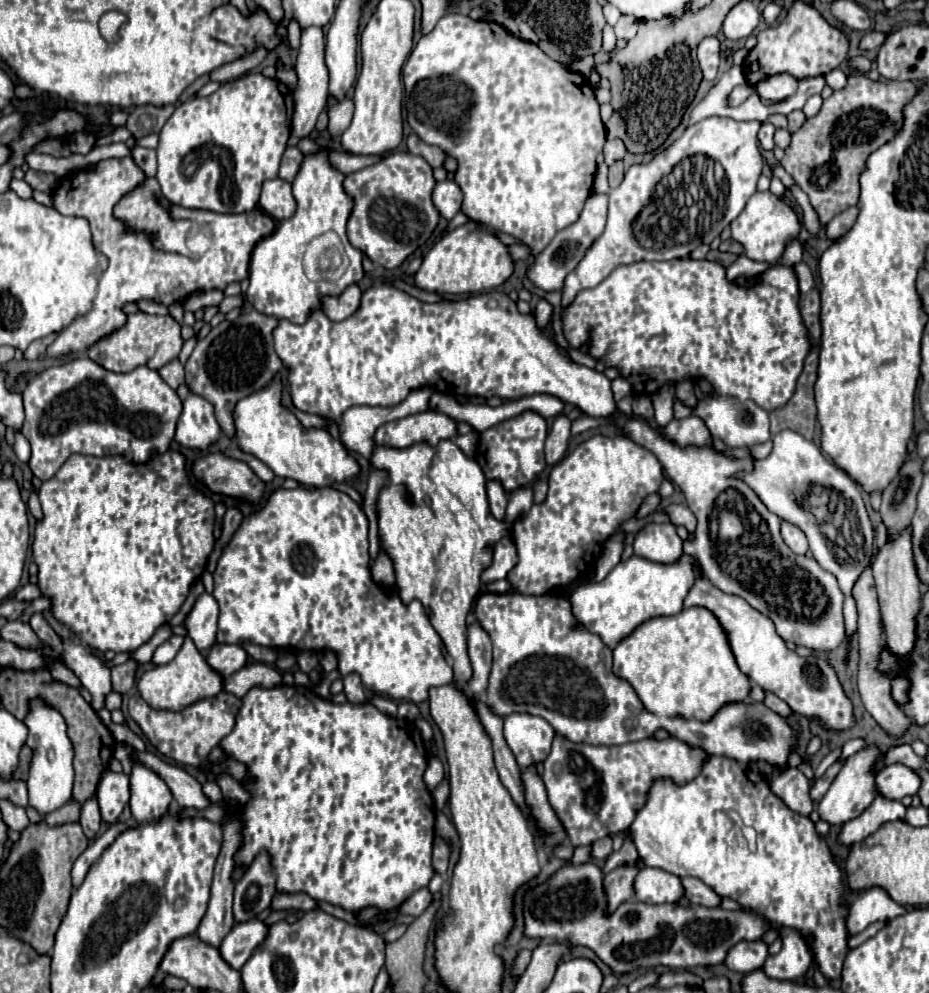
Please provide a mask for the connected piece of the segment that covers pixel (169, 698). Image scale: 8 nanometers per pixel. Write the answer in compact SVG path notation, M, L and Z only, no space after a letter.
M185 638L185 644L179 650L179 654L175 656L175 660L171 660L169 664L163 664L163 666L153 666L151 670L147 670L139 678L137 688L149 706L163 708L163 710L179 710L179 708L185 708L185 706L201 700L201 698L219 694L223 688L223 678L219 672L213 672L213 668L209 668L207 660L195 648L193 640Z

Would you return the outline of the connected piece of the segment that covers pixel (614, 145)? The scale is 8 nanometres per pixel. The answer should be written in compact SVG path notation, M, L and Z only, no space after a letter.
M615 138L615 140L607 140L607 144L605 144L605 148L603 148L603 154L605 154L605 162L607 162L607 164L613 164L613 162L625 158L627 148L625 148L623 140Z

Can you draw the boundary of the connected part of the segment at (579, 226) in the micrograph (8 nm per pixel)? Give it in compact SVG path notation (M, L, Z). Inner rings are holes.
M599 194L599 196L589 196L589 200L585 202L585 208L579 216L577 222L573 222L571 226L563 228L563 232L557 232L557 236L549 242L549 246L537 256L535 264L529 268L529 278L531 282L545 290L545 292L555 292L555 290L561 290L563 288L563 280L565 276L575 270L575 266L579 264L579 260L583 258L585 250L589 248L589 244L601 236L603 228L605 228L605 220L607 220L607 204L609 204L609 196L607 194Z

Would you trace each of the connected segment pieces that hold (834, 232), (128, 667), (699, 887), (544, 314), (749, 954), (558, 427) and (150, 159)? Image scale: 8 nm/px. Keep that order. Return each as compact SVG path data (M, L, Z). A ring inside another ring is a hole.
M857 206L849 208L849 210L841 212L841 214L837 214L837 216L827 224L827 228L825 228L827 238L829 238L829 240L841 238L841 236L843 236L843 234L853 226L855 218L857 218Z
M129 660L129 662L121 664L121 666L113 666L111 668L111 682L113 682L113 690L115 692L125 694L133 686L135 668L137 668L135 660Z
M685 876L685 878L681 878L681 884L683 884L683 890L685 890L685 898L691 900L693 904L711 906L711 908L719 906L721 898L719 898L709 886L705 886L699 878L689 878L689 876Z
M541 298L539 304L535 306L535 320L537 320L539 328L545 328L545 324L547 324L549 318L551 318L551 314L553 314L553 306L551 306L551 302L547 302L545 298Z
M763 940L739 942L727 954L727 968L733 968L735 972L747 974L747 972L755 970L757 966L765 964L767 956L769 956L769 950Z
M557 416L555 424L551 426L551 432L547 436L547 442L545 442L545 460L549 466L557 464L565 452L567 452L567 446L569 446L569 428L571 428L571 422L567 416Z
M139 146L133 148L133 162L135 162L147 176L156 175L157 154L155 149Z

